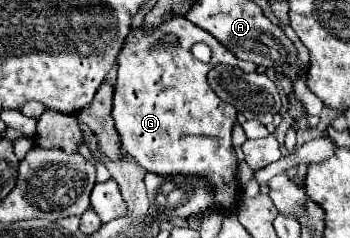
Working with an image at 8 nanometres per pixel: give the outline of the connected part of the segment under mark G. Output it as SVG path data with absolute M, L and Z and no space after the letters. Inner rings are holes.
M185 17L171 19L169 23L163 23L159 29L155 29L151 33L147 33L143 29L131 31L117 57L119 73L117 73L115 97L113 97L113 119L115 119L115 127L121 135L123 149L135 161L139 161L141 167L145 167L149 173L157 173L157 175L195 175L195 177L211 179L211 189L215 191L215 203L219 203L219 207L225 211L235 211L237 197L243 195L243 189L239 187L237 177L235 177L237 157L235 157L235 149L231 145L231 131L235 125L237 111L233 105L221 101L207 83L207 73L217 63L235 65L247 73L255 71L255 67L257 67L251 61L243 61L243 59L237 59L235 55L231 55L231 51L227 51L227 47L223 47L223 43L219 43L213 35L207 35L207 31L191 25ZM165 35L175 35L177 43L161 45L159 41ZM197 41L205 41L211 47L213 55L211 55L209 63L201 63L193 57L191 47ZM191 125L201 125L201 133L193 135L189 129Z

